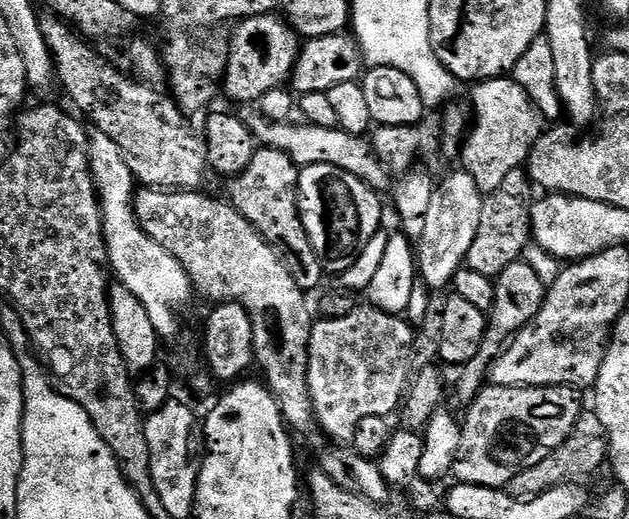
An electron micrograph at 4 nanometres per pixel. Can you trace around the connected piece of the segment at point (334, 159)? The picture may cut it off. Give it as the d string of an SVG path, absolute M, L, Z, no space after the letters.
M264 119L258 121L257 125L254 125L254 133L259 144L290 155L290 159L294 159L296 165L303 167L326 163L338 167L342 171L350 171L350 175L362 179L371 189L383 191L387 187L390 174L384 168L383 163L372 154L372 146L364 137L350 135L339 127L327 129L326 127L318 127L307 123L294 125L295 123L269 123Z

